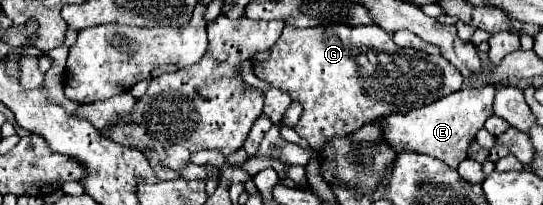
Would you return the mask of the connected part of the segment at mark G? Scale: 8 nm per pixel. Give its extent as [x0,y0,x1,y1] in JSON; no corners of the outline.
[256,24,464,150]

